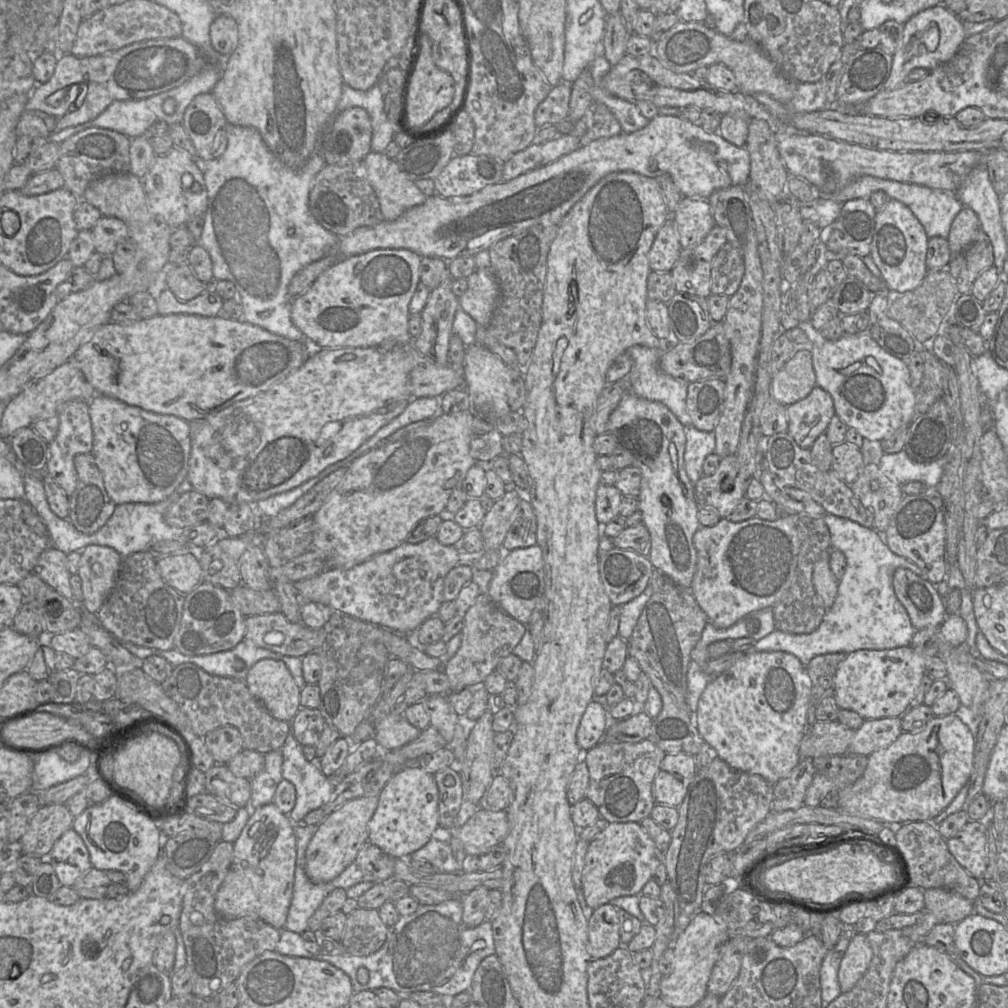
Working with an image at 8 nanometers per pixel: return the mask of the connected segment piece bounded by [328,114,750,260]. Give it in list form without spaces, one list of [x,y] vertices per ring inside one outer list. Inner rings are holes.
[[[658,114],[654,118],[650,119],[648,124],[642,129],[632,132],[632,133],[620,133],[619,135],[612,136],[609,138],[598,138],[598,139],[581,139],[581,146],[574,150],[573,152],[559,158],[558,160],[547,164],[545,166],[539,167],[525,174],[522,174],[508,182],[500,182],[498,184],[493,184],[486,186],[484,189],[480,190],[469,196],[461,197],[451,197],[444,198],[437,194],[427,197],[426,201],[418,206],[414,206],[406,210],[399,218],[394,221],[382,221],[375,226],[364,226],[357,228],[353,232],[342,236],[339,238],[337,245],[337,251],[334,251],[328,255],[338,255],[343,258],[348,258],[350,256],[363,254],[371,250],[376,249],[407,249],[411,250],[421,257],[436,257],[440,259],[452,260],[458,257],[465,256],[475,256],[477,253],[489,250],[498,241],[503,240],[507,237],[517,235],[527,228],[534,225],[559,225],[564,216],[569,212],[569,210],[592,188],[594,187],[603,177],[613,172],[634,172],[643,176],[656,178],[661,174],[669,174],[672,178],[674,184],[677,186],[682,196],[691,198],[702,198],[707,199],[716,190],[729,187],[730,185],[745,186],[749,180],[750,173],[750,159],[749,153],[745,146],[736,146],[732,143],[726,141],[719,132],[708,132],[703,129],[697,123],[692,123],[686,119],[674,115],[662,115]],[[719,161],[726,162],[727,165],[719,166]]]

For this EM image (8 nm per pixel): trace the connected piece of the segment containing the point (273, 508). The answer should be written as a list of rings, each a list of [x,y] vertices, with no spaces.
[[[324,470],[316,477],[306,481],[300,486],[254,503],[254,509],[260,518],[269,518],[277,515],[281,510],[288,508],[295,503],[301,496],[306,494],[314,485],[323,480]]]

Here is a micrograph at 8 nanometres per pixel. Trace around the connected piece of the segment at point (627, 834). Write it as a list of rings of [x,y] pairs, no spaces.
[[[638,822],[609,823],[589,842],[582,875],[582,892],[587,905],[596,909],[620,896],[641,895],[643,886],[652,878],[659,852],[648,833]]]

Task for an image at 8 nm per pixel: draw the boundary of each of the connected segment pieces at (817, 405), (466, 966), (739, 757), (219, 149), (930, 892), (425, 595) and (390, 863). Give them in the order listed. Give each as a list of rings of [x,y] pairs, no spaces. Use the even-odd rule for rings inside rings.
[[[815,386],[803,399],[786,408],[787,432],[801,448],[809,449],[835,415],[832,397]]]
[[[453,897],[436,905],[420,904],[414,913],[400,916],[394,925],[389,926],[383,946],[368,956],[352,956],[345,952],[312,954],[305,948],[302,935],[286,929],[281,930],[275,951],[285,956],[326,961],[340,968],[350,977],[354,992],[386,987],[400,996],[428,991],[449,999],[468,991],[480,962],[496,953],[491,920],[469,928],[462,921],[462,913],[461,897]],[[361,967],[369,971],[367,984],[360,984],[357,980],[357,971]]]
[[[746,652],[731,668],[711,678],[702,692],[694,721],[715,756],[731,768],[762,776],[771,784],[787,777],[800,762],[799,747],[808,728],[811,679],[800,660],[787,652]]]
[[[211,92],[197,95],[187,107],[182,126],[202,165],[224,154],[227,148],[227,123]]]
[[[941,888],[924,890],[925,910],[934,914],[940,923],[957,924],[975,913],[974,901]]]
[[[435,536],[429,537],[426,540],[417,543],[417,544],[411,544],[407,541],[404,541],[396,548],[387,551],[382,552],[379,554],[376,554],[375,556],[369,558],[368,560],[357,564],[351,568],[330,568],[325,570],[324,572],[313,576],[311,578],[307,578],[304,580],[300,580],[298,582],[295,582],[295,588],[299,594],[299,597],[303,601],[311,601],[314,603],[317,603],[318,605],[321,605],[323,608],[327,610],[332,610],[336,612],[342,612],[347,615],[350,615],[352,617],[358,618],[362,621],[373,623],[376,625],[380,625],[386,628],[391,629],[392,631],[395,631],[402,635],[409,635],[411,633],[414,633],[420,625],[427,620],[428,618],[437,615],[440,606],[442,605],[443,601],[443,587],[444,587],[444,579],[447,575],[447,573],[454,568],[456,565],[459,564],[461,561],[461,552],[462,550],[459,549],[457,546],[445,546],[442,545]]]
[[[369,841],[359,850],[354,863],[362,871],[372,874],[377,882],[387,882],[393,878],[395,859]]]

